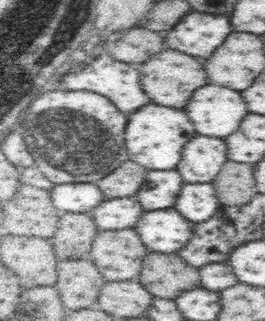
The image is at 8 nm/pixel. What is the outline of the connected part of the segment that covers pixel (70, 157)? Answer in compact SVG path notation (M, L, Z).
M49 91L37 97L21 127L31 127L25 135L26 147L34 159L36 167L47 179L55 184L70 181L93 182L99 180L99 173L108 173L111 167L119 167L125 151L124 133L127 115L123 115L115 105L91 91Z

